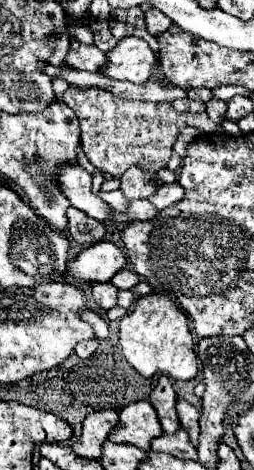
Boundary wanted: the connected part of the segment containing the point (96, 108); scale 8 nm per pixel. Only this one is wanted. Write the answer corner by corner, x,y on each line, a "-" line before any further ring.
70,86
62,98
80,120
82,130
82,150
88,160
108,172
114,178
120,178
132,164
138,164
146,170
166,168
172,146
178,134
186,126
196,126
208,134
222,134
224,128
208,118
206,112
178,112
170,102
144,102
144,100
122,100
102,88
76,88

